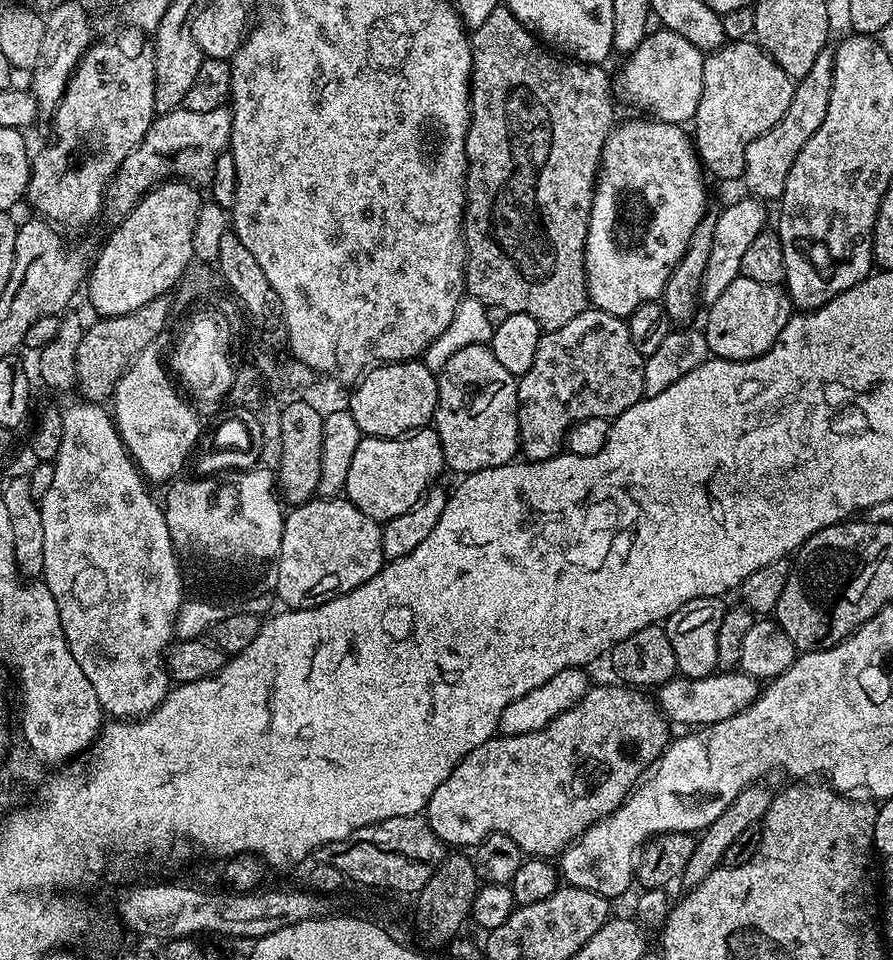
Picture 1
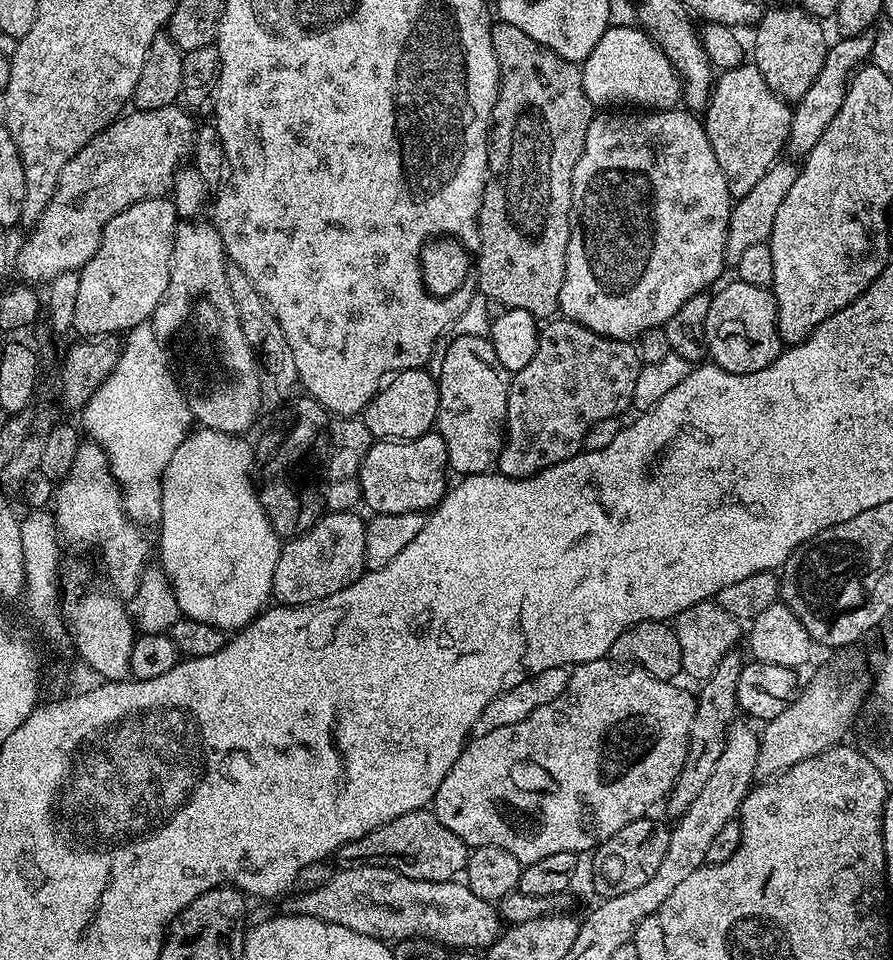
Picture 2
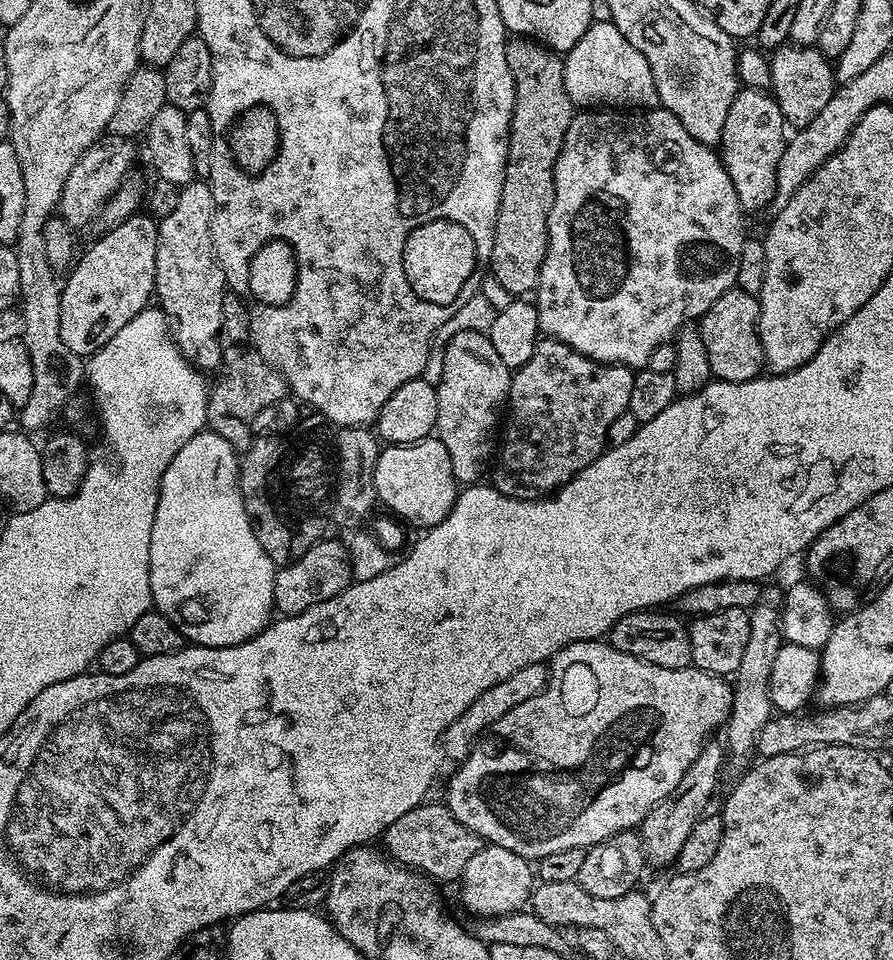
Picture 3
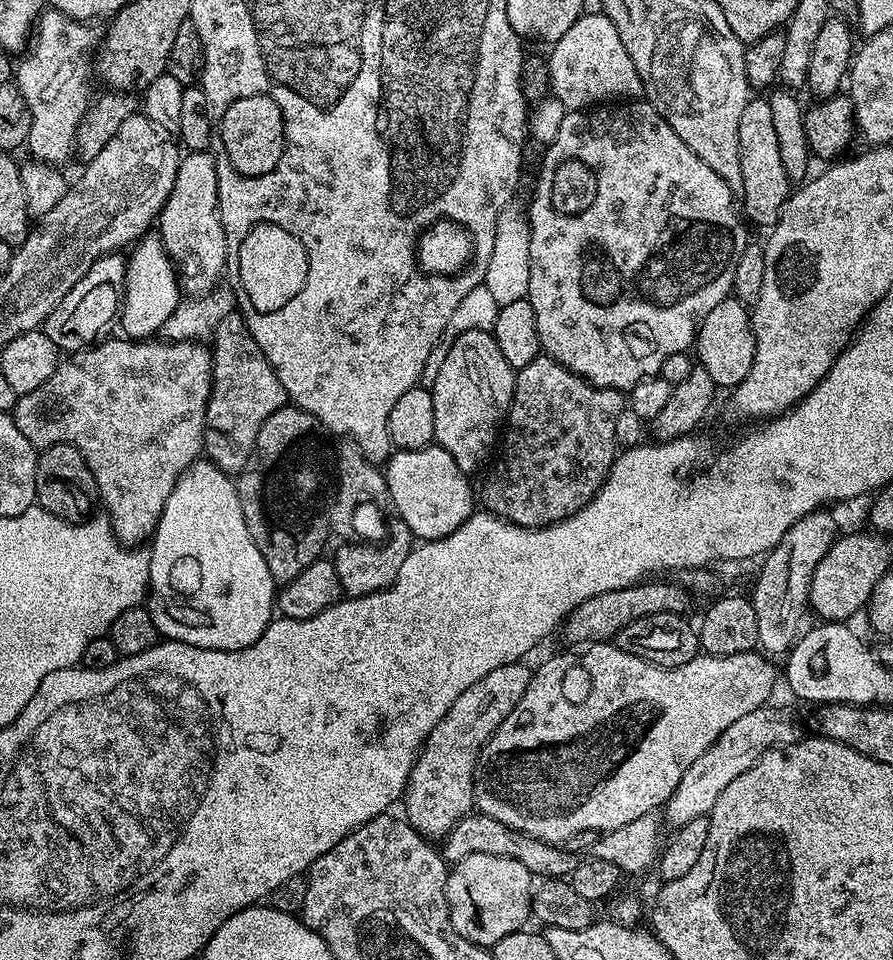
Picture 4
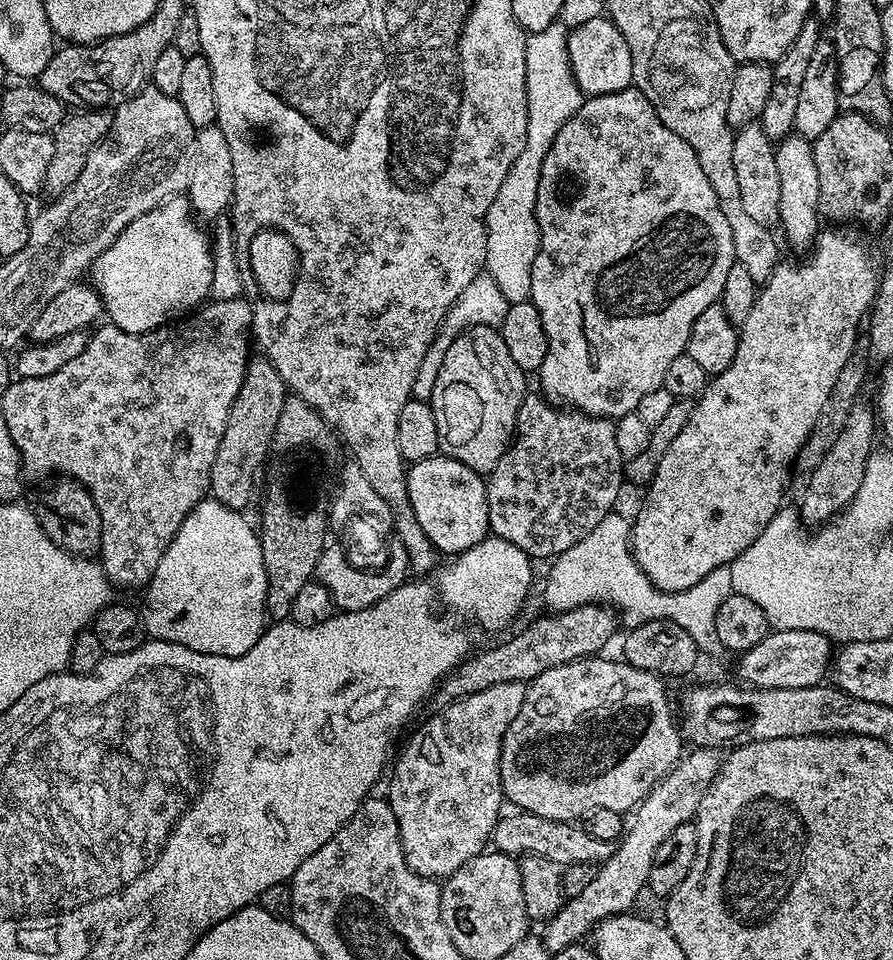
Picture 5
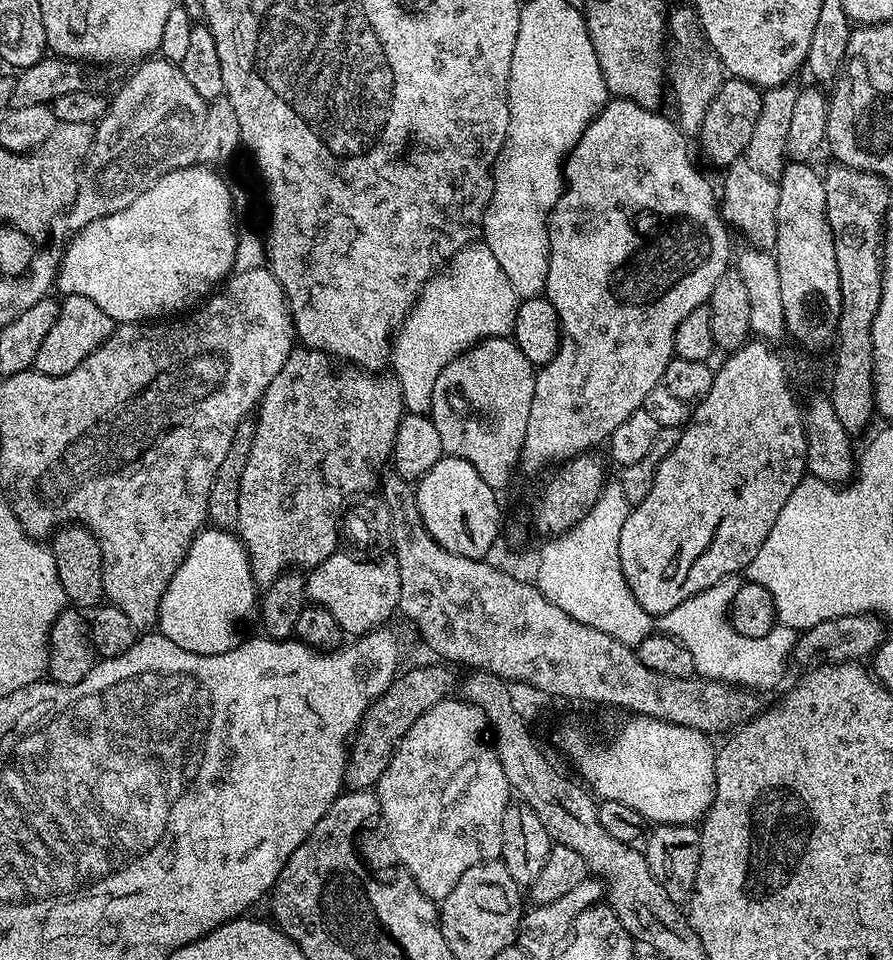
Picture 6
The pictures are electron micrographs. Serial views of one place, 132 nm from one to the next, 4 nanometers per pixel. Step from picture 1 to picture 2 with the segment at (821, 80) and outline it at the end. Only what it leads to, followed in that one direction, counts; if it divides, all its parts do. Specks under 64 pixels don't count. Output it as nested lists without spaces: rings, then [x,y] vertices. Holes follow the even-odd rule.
[[[866,31],[857,36],[840,36],[837,44],[835,41],[829,47],[826,62],[822,70],[818,70],[818,78],[814,78],[810,90],[806,90],[806,94],[802,94],[802,98],[795,101],[792,108],[790,134],[786,145],[787,155],[803,158],[810,154],[810,150],[814,150],[814,145],[818,142],[818,138],[822,138],[826,126],[830,126],[831,120],[838,114],[838,106],[842,106],[842,102],[846,99],[846,90],[852,77],[871,57],[868,55],[871,54],[872,47],[876,44],[872,35],[871,31]]]

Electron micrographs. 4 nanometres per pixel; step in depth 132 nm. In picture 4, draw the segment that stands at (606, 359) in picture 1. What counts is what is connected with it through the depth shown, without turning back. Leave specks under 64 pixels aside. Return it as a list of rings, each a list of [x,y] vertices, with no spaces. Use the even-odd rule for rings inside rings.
[[[536,356],[530,366],[516,372],[512,407],[506,417],[500,457],[498,452],[496,465],[484,480],[484,489],[478,492],[479,499],[480,496],[484,499],[483,507],[492,515],[501,516],[523,528],[545,528],[578,514],[578,510],[595,498],[617,458],[614,426],[618,423],[618,414],[622,414],[625,407],[626,396],[621,389],[599,388],[551,356]]]

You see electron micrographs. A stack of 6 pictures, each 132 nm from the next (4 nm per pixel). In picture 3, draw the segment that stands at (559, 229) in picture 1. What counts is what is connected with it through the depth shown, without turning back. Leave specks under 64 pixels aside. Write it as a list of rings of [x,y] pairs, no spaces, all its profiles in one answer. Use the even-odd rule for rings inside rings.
[[[513,35],[508,40],[506,46],[506,66],[510,70],[510,74],[514,78],[514,86],[516,87],[516,101],[514,102],[514,110],[512,111],[512,125],[508,131],[508,157],[506,158],[506,166],[504,167],[504,181],[502,182],[502,200],[498,206],[498,218],[494,226],[494,246],[492,247],[492,263],[490,265],[491,275],[498,281],[502,282],[502,286],[506,286],[506,290],[513,298],[523,297],[525,294],[531,293],[535,289],[536,284],[540,281],[540,271],[542,270],[542,262],[546,258],[546,250],[548,249],[548,219],[550,218],[550,206],[554,206],[554,166],[558,162],[558,154],[562,150],[562,142],[566,138],[566,130],[570,126],[574,115],[574,105],[570,94],[566,94],[566,78],[564,77],[564,62],[557,53],[551,48],[547,48],[545,44],[538,40],[530,40],[527,36]]]

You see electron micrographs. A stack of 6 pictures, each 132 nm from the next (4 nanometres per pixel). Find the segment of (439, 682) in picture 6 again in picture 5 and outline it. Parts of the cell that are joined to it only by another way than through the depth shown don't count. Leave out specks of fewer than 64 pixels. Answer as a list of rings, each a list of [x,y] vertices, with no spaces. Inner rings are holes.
[[[583,604],[571,608],[570,611],[552,612],[547,615],[536,619],[522,632],[498,646],[469,655],[440,682],[436,692],[440,702],[447,704],[490,686],[502,685],[504,682],[518,681],[526,684],[556,665],[568,664],[584,656],[597,655],[604,650],[602,648],[609,642],[617,626],[620,626],[615,611],[603,604]]]

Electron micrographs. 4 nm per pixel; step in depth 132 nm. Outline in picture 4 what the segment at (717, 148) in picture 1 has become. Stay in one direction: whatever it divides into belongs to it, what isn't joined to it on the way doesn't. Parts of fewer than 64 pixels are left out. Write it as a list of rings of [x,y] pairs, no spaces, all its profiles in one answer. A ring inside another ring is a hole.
[[[749,99],[746,110],[742,110],[742,122],[738,122],[738,146],[742,158],[742,194],[739,199],[742,201],[743,215],[763,230],[771,230],[778,222],[782,206],[790,195],[790,181],[782,166],[774,117],[767,99]]]

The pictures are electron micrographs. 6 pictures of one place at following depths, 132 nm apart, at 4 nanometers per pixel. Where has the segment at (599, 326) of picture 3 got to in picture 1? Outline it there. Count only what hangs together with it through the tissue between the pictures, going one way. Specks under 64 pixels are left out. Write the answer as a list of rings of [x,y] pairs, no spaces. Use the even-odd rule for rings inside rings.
[[[640,118],[644,120],[628,120],[625,124],[617,123],[611,134],[606,138],[606,146],[602,150],[600,170],[596,174],[596,189],[590,206],[590,218],[586,230],[586,246],[584,247],[584,269],[588,275],[588,298],[593,308],[600,308],[606,314],[614,314],[621,318],[628,318],[632,312],[638,310],[643,303],[659,301],[664,295],[664,287],[682,254],[686,254],[686,246],[690,246],[690,238],[698,230],[698,226],[706,219],[704,207],[708,204],[708,196],[704,193],[705,173],[699,156],[696,154],[696,145],[693,137],[684,133],[685,129],[678,124],[667,124],[661,120]]]

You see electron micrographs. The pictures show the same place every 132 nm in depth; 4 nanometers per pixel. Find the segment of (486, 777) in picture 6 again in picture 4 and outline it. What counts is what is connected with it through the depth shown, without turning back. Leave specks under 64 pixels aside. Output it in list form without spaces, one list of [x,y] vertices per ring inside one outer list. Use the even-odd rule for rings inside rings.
[[[517,662],[490,670],[486,678],[474,682],[470,690],[464,690],[458,696],[458,702],[450,706],[442,722],[438,722],[427,736],[402,797],[405,819],[421,836],[430,840],[443,839],[460,818],[471,813],[480,752],[512,711],[512,706],[522,698],[526,686],[530,686],[533,669],[524,666]]]

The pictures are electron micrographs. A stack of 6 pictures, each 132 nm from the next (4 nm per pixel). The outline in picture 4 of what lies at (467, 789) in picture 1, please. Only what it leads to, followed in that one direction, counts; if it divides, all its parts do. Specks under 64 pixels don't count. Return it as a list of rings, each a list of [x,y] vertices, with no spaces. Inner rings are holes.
[[[612,642],[585,643],[570,651],[574,652],[560,652],[550,657],[540,669],[537,667],[533,671],[530,686],[526,686],[522,698],[512,706],[512,711],[481,750],[473,782],[474,804],[479,815],[498,818],[498,822],[548,844],[563,845],[570,834],[578,834],[582,830],[603,834],[618,826],[626,826],[626,822],[634,822],[634,818],[642,818],[642,814],[663,809],[674,794],[678,782],[682,782],[682,774],[690,770],[692,763],[718,739],[722,730],[738,722],[738,718],[750,714],[750,710],[765,707],[776,688],[776,668],[772,665],[775,663],[756,650],[729,656],[697,654],[693,660],[677,668],[663,668],[654,662],[634,658],[634,654],[626,654],[626,650],[617,648]]]

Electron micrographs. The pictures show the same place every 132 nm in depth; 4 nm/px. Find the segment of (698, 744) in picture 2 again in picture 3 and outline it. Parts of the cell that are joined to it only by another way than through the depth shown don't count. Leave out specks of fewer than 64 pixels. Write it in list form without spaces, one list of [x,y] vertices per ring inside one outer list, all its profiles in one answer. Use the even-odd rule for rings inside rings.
[[[716,738],[709,739],[701,748],[698,758],[690,762],[690,770],[686,770],[682,782],[678,782],[676,789],[665,800],[658,802],[650,814],[646,814],[638,831],[640,841],[644,843],[644,859],[651,867],[652,864],[656,868],[675,865],[686,838],[690,838],[690,830],[694,830],[700,817],[709,811],[708,803],[716,792],[716,779],[724,768],[724,756],[725,745],[721,741],[719,744]]]

